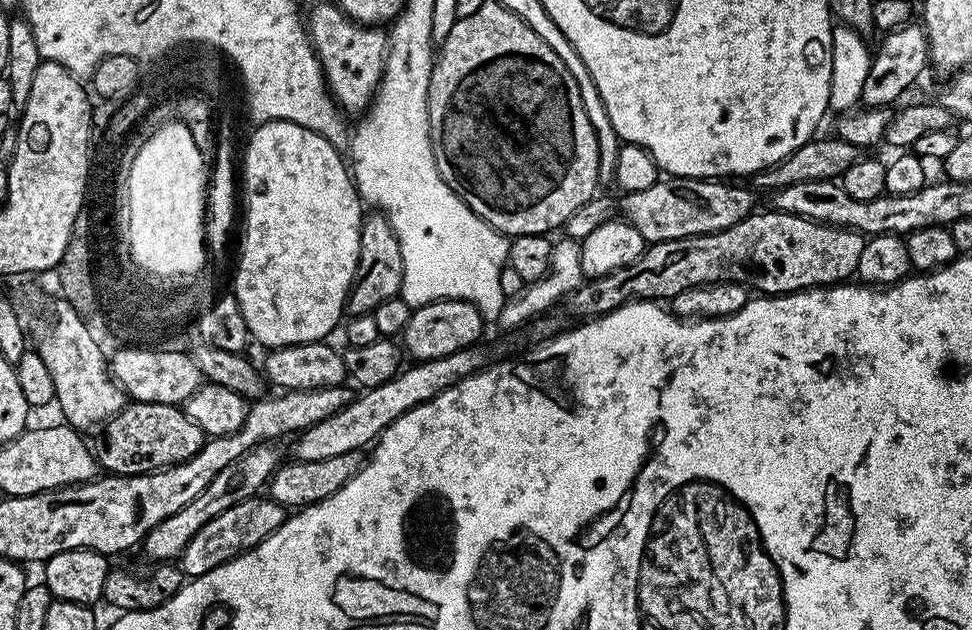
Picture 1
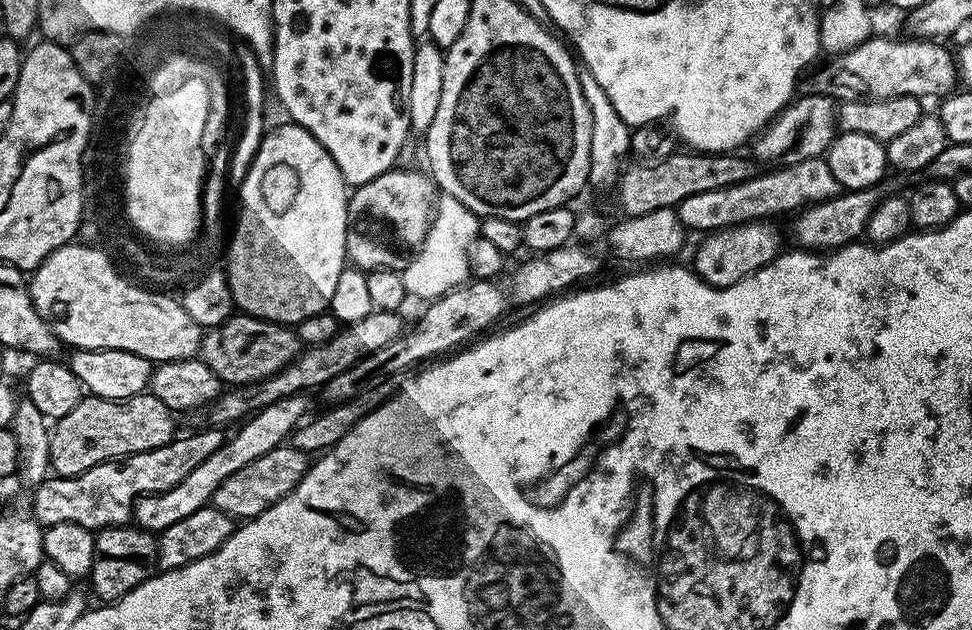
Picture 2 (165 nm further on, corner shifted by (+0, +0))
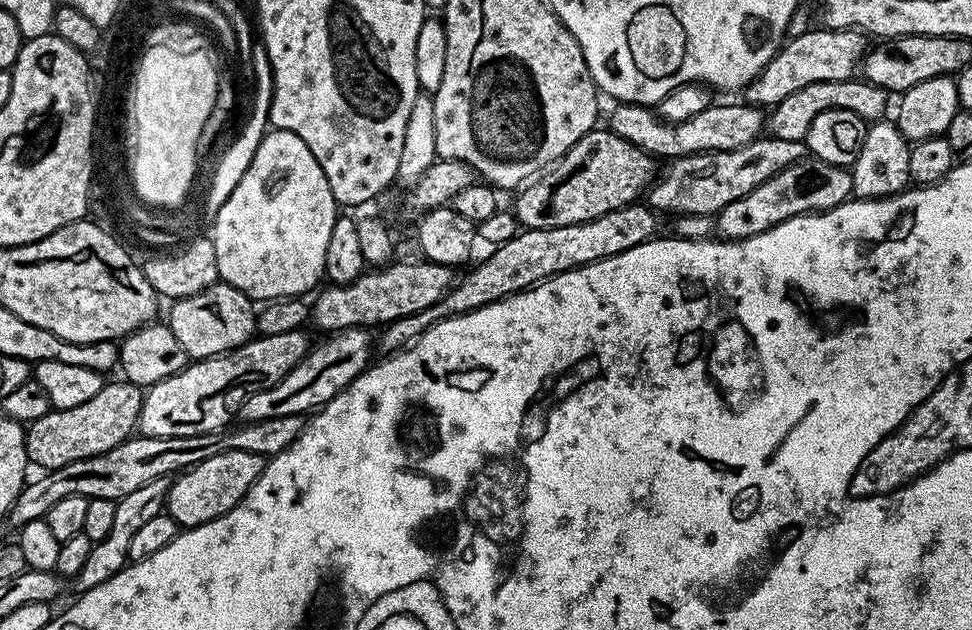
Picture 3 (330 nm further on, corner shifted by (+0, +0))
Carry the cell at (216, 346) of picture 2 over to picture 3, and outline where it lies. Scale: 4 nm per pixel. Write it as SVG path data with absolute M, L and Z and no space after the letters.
M217 282L190 298L182 298L171 305L166 317L168 328L178 338L182 350L192 360L205 360L234 350L257 335L257 309L254 302L242 290Z

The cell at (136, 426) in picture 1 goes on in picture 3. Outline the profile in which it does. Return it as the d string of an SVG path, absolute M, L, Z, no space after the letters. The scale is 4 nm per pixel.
M117 378L113 382L105 382L102 390L90 398L90 402L82 402L82 406L70 406L70 410L53 410L42 418L27 425L24 433L28 459L40 470L61 468L70 462L78 462L82 458L90 458L94 454L106 454L106 450L114 450L122 442L131 440L140 422L140 411L144 401L141 385Z

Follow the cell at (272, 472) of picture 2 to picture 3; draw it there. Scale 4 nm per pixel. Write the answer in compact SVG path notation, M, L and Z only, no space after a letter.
M226 450L206 458L201 464L193 464L192 467L185 468L168 485L167 515L172 516L174 522L181 529L186 529L197 528L230 510L234 510L234 506L238 506L238 502L242 502L242 498L248 493L250 486L254 486L254 482L258 482L265 463L265 457L250 454L250 450Z

